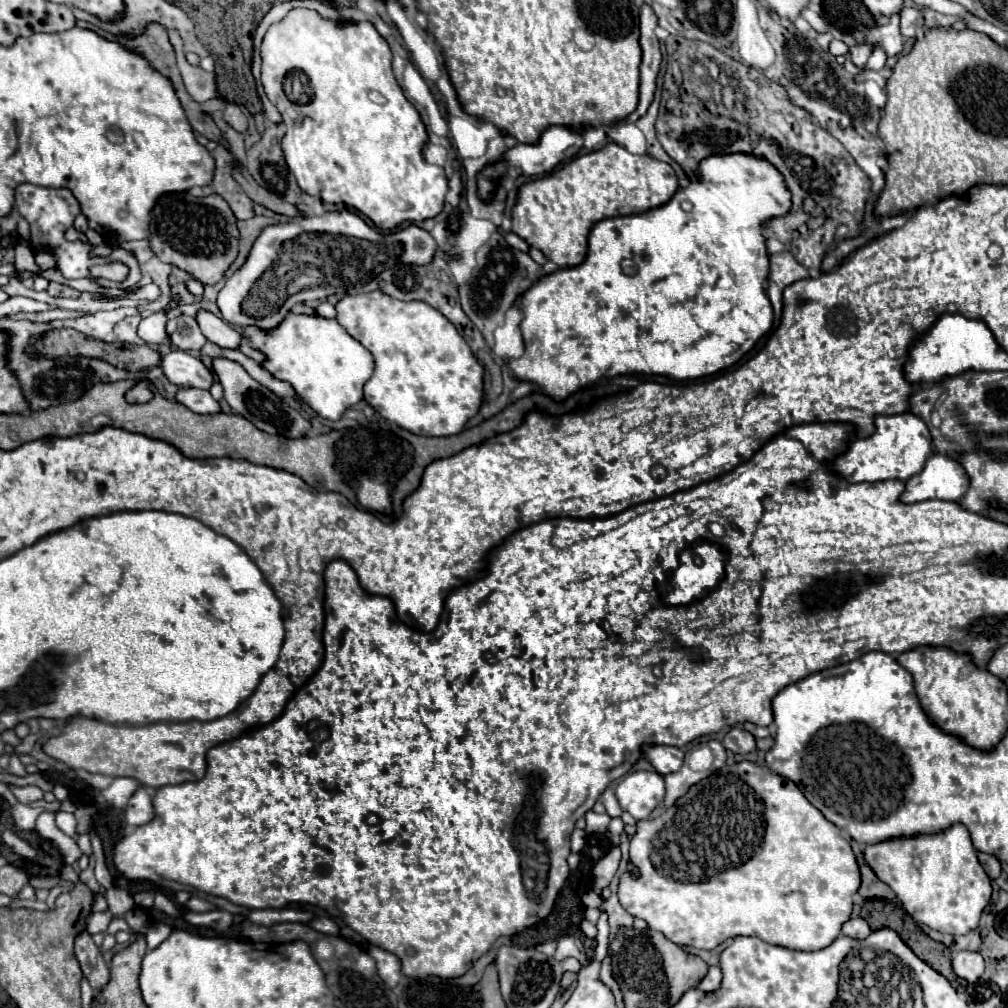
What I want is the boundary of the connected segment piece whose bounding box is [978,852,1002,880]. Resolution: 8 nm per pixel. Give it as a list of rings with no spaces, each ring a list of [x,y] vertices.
[[[980,852],[978,854],[978,860],[980,860],[980,864],[982,864],[982,868],[986,870],[986,874],[994,880],[994,878],[998,878],[1000,876],[1000,872],[1002,872],[1002,868],[1000,868],[1000,862],[998,862],[998,858],[996,856],[992,856],[992,854],[984,854],[984,852]]]

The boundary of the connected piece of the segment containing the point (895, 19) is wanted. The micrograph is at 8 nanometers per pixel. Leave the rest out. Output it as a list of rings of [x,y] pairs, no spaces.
[[[892,14],[890,22],[884,26],[876,26],[876,28],[868,28],[866,30],[876,42],[880,42],[886,50],[888,56],[894,56],[898,52],[902,52],[904,48],[904,36],[900,34],[900,14]]]

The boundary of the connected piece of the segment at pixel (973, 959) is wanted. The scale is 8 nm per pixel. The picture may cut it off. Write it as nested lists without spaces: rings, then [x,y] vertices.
[[[968,950],[956,952],[952,956],[952,964],[954,972],[968,982],[976,982],[984,972],[984,958],[978,952],[968,952]]]

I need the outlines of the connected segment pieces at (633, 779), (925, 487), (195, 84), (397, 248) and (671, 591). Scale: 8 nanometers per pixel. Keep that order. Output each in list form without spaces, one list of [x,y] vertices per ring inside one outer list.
[[[638,770],[626,774],[616,788],[616,798],[622,810],[630,812],[636,820],[646,820],[664,798],[664,778],[658,772]]]
[[[934,454],[928,458],[924,470],[906,480],[902,502],[914,504],[924,500],[960,500],[970,486],[970,478],[954,458]]]
[[[176,28],[168,30],[168,36],[170,36],[170,44],[174,46],[176,62],[178,62],[178,68],[180,68],[180,74],[182,74],[182,80],[184,80],[184,86],[186,86],[188,94],[196,102],[206,102],[206,100],[216,98],[218,96],[216,74],[214,72],[206,72],[200,66],[192,66],[186,60],[184,42],[182,42],[182,36],[180,36],[180,32]]]
[[[348,210],[330,212],[326,216],[294,218],[286,224],[274,224],[262,230],[262,234],[250,250],[246,264],[224,282],[224,288],[218,292],[216,302],[226,322],[242,328],[258,326],[262,330],[272,330],[286,318],[290,306],[308,300],[324,300],[330,294],[352,294],[364,284],[368,284],[372,278],[376,278],[376,274],[380,274],[382,270],[392,268],[396,262],[428,264],[436,248],[438,246],[434,238],[416,224],[410,224],[394,232],[378,232],[370,228],[360,216]]]
[[[696,544],[680,554],[680,566],[672,578],[660,586],[666,604],[688,604],[702,598],[724,576],[726,554],[718,544]]]

